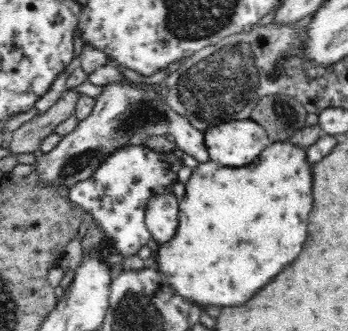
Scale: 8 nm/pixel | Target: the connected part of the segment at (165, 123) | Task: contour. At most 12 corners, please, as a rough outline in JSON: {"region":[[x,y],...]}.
{"region":[[108,84],[92,114],[36,157],[37,186],[69,190],[110,154],[170,133],[209,161],[196,130],[151,90]]}

